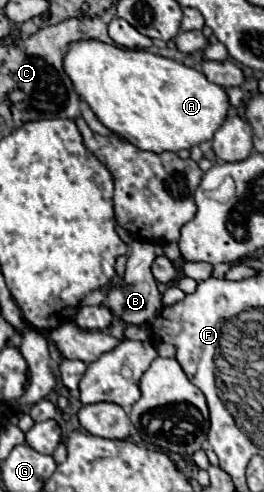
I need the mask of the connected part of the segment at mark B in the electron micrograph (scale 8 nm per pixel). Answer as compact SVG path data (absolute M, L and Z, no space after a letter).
M134 240L132 242L132 254L128 256L128 264L126 264L126 276L124 282L118 284L116 288L112 288L106 294L106 302L104 306L108 306L112 310L112 314L120 320L124 320L126 324L140 324L140 322L150 322L152 316L158 314L162 302L160 302L160 292L156 288L156 278L152 276L152 262L158 258L156 246L154 242L144 242L144 240Z

